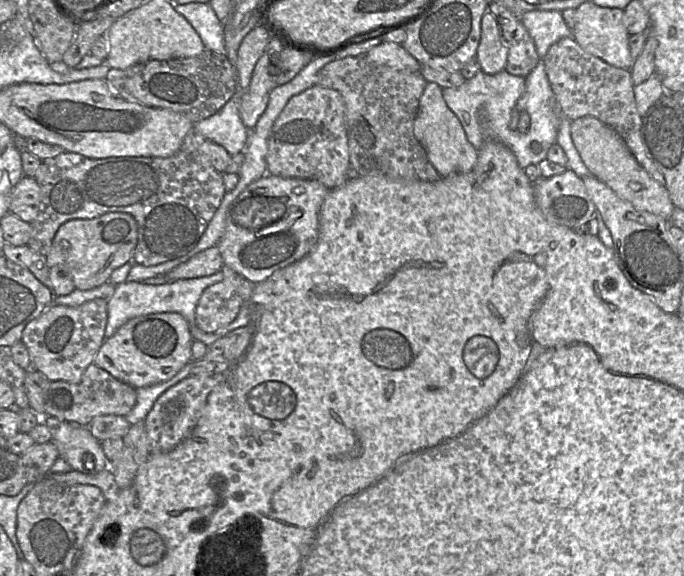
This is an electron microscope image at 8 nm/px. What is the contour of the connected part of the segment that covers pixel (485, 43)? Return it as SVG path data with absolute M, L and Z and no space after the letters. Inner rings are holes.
M488 10L481 19L480 42L476 60L486 74L496 74L505 70L508 49L504 44L501 31L494 15Z

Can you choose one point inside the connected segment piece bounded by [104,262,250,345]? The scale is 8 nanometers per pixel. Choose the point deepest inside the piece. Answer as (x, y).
(130, 300)

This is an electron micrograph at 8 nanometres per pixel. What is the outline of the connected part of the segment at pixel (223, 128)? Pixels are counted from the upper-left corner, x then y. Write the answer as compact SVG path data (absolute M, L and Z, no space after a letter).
M239 93L212 116L194 123L205 139L219 144L231 156L245 150L250 133L240 117L238 96Z

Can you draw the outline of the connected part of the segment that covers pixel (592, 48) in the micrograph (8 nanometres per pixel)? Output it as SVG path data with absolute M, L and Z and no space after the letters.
M584 2L575 9L575 25L572 37L587 53L598 57L617 68L630 70L634 64L629 50L629 34L623 24L623 10L600 7L593 2Z

